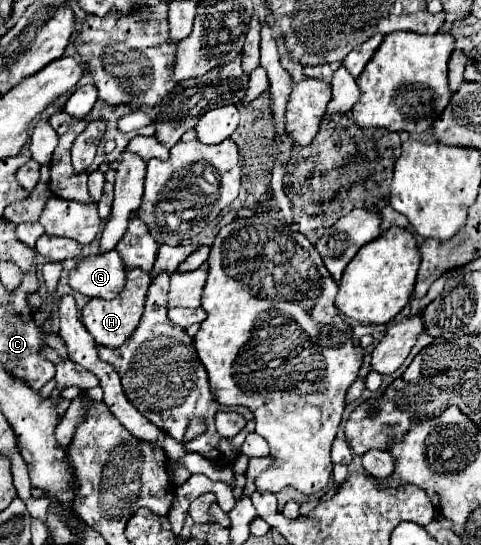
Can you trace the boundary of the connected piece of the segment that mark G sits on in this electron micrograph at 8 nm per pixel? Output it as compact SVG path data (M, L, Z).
M111 250L77 262L69 272L69 286L89 298L113 300L123 290L125 274L121 256Z

